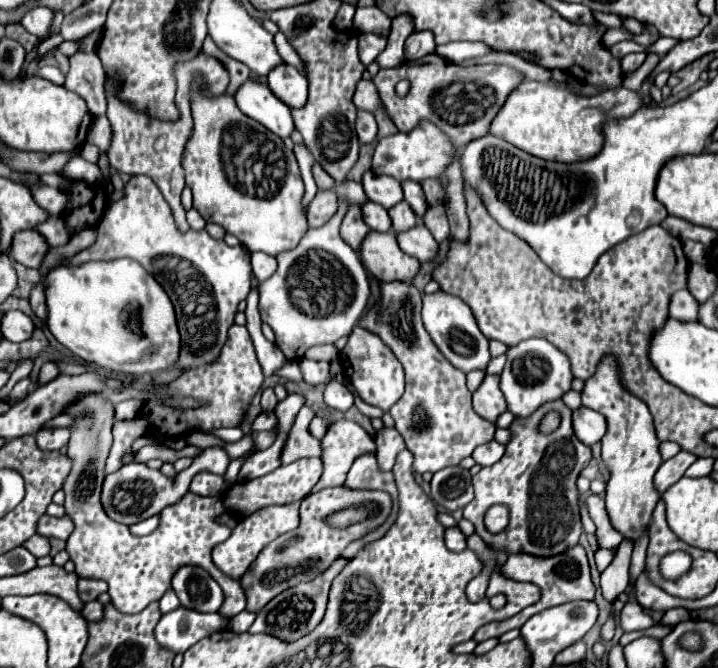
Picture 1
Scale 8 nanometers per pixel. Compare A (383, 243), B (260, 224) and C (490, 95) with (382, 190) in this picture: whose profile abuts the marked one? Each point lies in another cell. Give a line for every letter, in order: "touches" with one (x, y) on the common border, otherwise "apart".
A: apart
B: apart
C: apart

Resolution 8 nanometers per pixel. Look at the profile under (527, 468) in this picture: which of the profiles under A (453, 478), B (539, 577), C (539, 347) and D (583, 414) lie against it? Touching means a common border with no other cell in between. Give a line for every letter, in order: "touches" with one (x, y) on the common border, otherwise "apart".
A: touches (473, 492)
B: touches (541, 555)
C: touches (538, 407)
D: touches (574, 432)

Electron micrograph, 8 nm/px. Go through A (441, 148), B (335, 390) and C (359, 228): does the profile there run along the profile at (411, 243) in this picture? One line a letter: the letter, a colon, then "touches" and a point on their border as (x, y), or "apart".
A: apart
B: apart
C: apart

